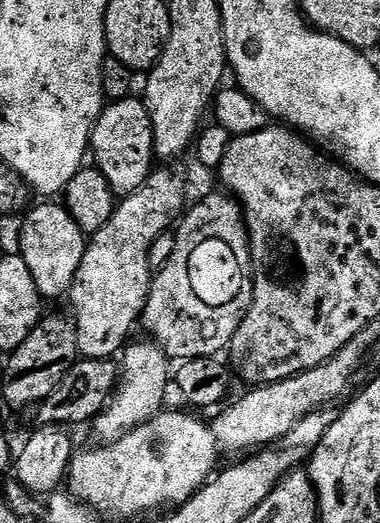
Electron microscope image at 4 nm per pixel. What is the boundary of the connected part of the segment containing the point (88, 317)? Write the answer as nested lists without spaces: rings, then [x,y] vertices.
[[[152,169],[150,176],[147,177],[147,183],[137,192],[126,195],[116,205],[115,214],[109,220],[109,224],[105,224],[101,232],[90,235],[87,251],[83,253],[83,259],[77,268],[77,276],[69,291],[72,310],[70,313],[75,323],[77,348],[83,358],[111,360],[128,345],[132,337],[131,329],[142,319],[143,309],[151,291],[153,271],[150,266],[150,249],[157,238],[169,230],[171,218],[178,219],[184,213],[188,205],[186,202],[187,182],[177,171]]]

